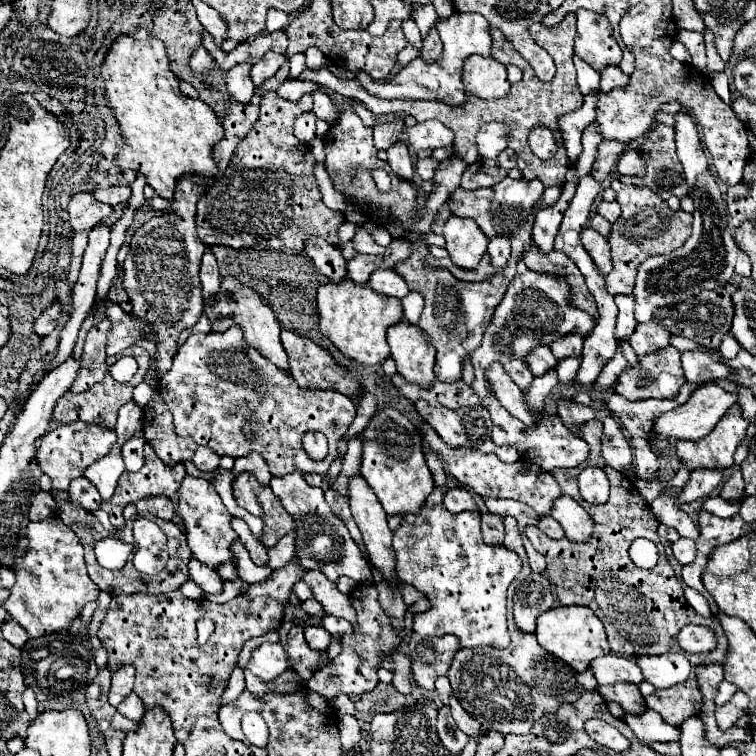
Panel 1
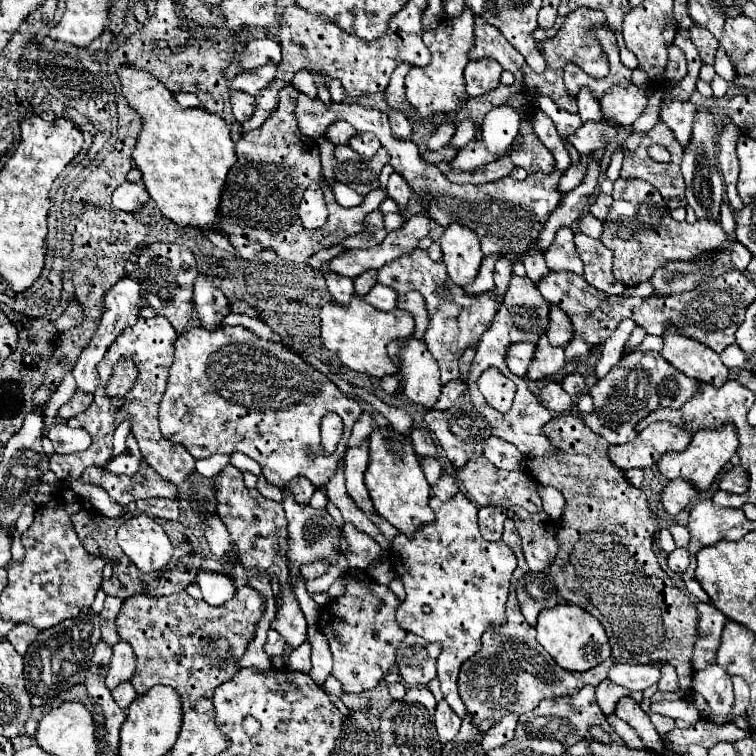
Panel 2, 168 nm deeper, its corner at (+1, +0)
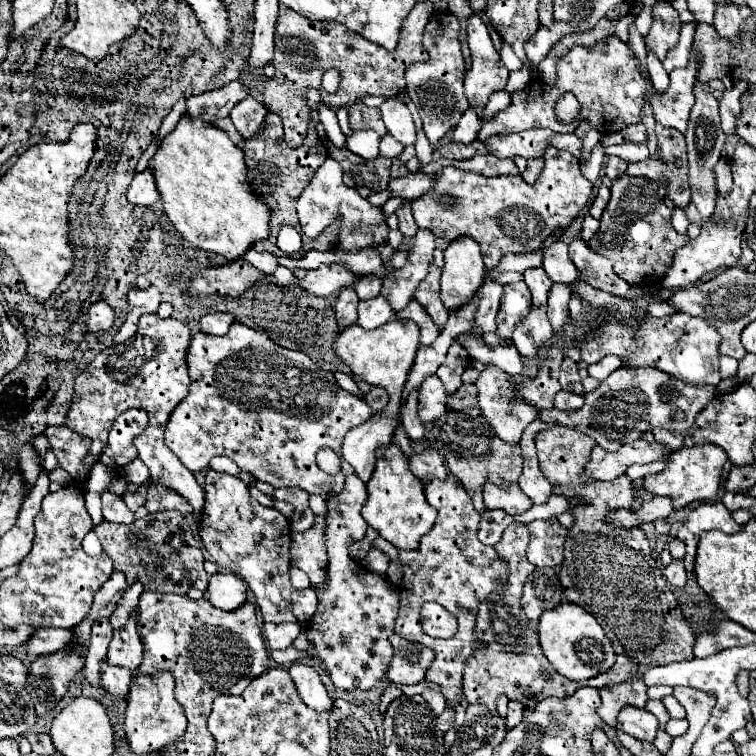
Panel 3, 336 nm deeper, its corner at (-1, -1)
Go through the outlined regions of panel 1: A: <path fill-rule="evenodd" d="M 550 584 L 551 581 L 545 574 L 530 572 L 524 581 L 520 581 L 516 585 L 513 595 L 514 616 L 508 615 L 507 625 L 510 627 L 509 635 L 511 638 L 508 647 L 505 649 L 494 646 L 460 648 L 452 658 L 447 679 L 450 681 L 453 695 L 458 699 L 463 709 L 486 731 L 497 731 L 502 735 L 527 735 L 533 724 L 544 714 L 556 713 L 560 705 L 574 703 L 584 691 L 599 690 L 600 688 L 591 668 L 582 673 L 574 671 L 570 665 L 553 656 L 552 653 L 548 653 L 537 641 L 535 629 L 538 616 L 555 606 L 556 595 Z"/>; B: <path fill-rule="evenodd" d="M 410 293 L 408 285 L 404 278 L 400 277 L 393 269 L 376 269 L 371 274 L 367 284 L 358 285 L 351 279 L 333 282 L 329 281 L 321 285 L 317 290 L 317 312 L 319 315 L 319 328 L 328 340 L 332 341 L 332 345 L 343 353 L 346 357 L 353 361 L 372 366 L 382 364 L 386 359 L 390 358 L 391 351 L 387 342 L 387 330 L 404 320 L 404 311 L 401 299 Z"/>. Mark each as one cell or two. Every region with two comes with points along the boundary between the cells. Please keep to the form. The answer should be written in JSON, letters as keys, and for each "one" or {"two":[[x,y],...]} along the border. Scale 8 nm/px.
{"A":{"two":[[513,616],[514,623],[520,629],[534,634]]},"B":{"two":[[366,284],[383,296],[394,296],[400,300]]}}

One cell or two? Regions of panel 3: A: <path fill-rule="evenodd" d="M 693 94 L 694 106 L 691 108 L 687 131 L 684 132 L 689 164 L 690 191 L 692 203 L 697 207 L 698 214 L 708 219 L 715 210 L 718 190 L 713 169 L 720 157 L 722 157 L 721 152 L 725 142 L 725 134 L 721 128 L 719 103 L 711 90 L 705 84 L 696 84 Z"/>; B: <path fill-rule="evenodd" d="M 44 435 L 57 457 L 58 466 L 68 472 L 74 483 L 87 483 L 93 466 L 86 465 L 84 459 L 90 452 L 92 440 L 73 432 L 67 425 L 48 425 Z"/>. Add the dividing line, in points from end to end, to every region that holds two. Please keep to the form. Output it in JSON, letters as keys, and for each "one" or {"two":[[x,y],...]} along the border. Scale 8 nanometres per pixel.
{"A":"one","B":"one"}

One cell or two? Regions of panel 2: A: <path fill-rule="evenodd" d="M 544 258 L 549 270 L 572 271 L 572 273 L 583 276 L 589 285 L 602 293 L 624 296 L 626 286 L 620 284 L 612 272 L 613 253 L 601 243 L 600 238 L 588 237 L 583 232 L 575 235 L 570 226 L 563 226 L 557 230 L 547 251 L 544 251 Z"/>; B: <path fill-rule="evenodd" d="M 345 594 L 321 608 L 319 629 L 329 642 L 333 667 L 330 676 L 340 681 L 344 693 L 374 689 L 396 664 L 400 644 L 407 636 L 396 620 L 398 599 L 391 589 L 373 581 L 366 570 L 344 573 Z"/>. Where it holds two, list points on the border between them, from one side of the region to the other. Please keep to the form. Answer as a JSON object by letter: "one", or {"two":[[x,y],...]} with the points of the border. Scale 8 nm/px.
{"A":{"two":[[575,235],[573,241],[576,252],[583,263],[583,275]]},"B":"one"}

